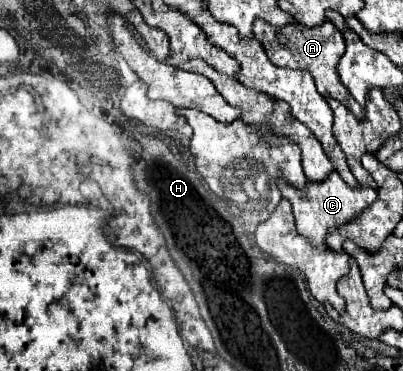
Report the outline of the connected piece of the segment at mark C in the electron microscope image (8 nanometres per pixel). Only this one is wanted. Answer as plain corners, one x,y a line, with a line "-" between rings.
333,172
323,184
307,182
307,194
301,194
299,190
285,184
283,180
279,186
279,192
293,206
297,232
303,238
309,238
309,244
313,244
313,246
325,246
327,232
331,226
345,226
347,222
353,222
365,208
369,208
377,200
377,192
373,188
363,188
363,186
351,188
341,180
341,176
337,172

